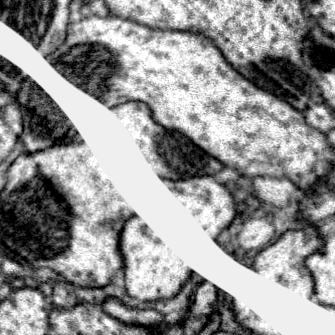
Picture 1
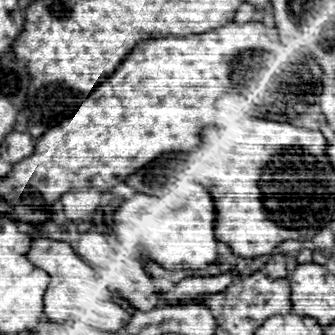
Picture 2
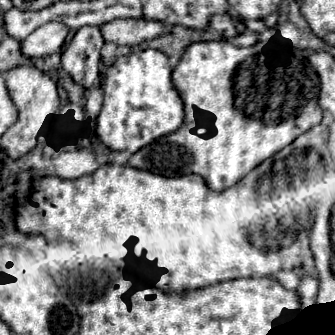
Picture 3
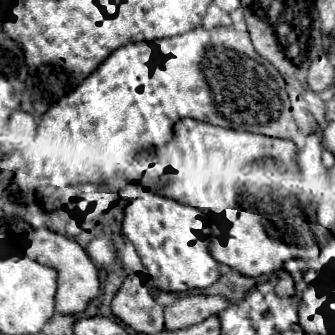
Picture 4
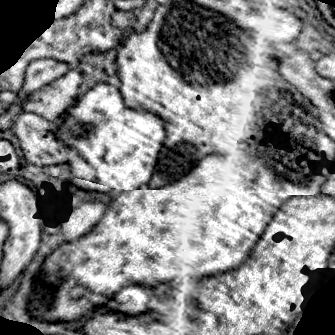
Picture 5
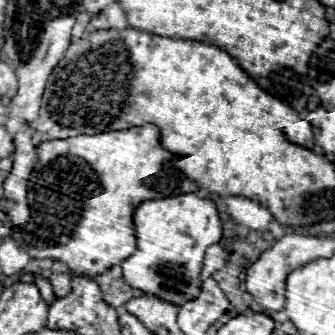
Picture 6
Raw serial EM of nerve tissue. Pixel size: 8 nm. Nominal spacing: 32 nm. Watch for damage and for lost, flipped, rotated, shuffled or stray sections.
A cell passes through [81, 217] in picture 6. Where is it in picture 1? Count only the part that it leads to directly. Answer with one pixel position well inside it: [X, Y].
[57, 212]

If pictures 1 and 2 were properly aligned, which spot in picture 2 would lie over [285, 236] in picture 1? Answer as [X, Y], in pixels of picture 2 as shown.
[69, 249]

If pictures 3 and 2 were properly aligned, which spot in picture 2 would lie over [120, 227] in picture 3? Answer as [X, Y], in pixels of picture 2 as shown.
[98, 126]

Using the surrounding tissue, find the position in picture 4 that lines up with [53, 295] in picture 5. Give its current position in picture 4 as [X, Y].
[26, 189]

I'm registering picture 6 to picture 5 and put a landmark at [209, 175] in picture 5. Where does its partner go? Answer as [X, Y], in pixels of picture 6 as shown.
[179, 137]

